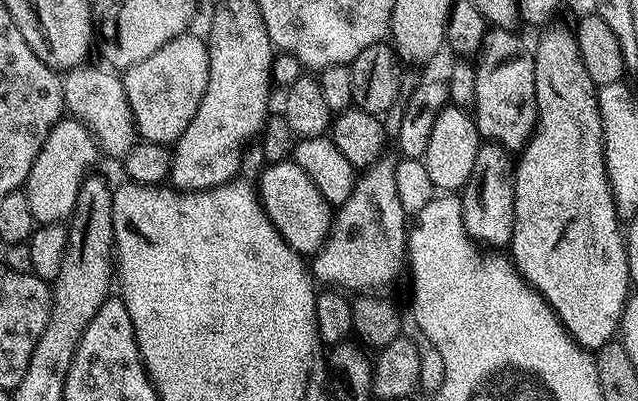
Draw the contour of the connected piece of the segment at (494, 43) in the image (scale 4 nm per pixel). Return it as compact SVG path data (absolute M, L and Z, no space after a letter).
M487 28L482 51L476 61L476 99L472 116L478 124L478 132L487 142L502 145L511 151L526 148L530 136L534 134L538 124L538 108L536 107L536 71L531 46L525 45L513 29Z

